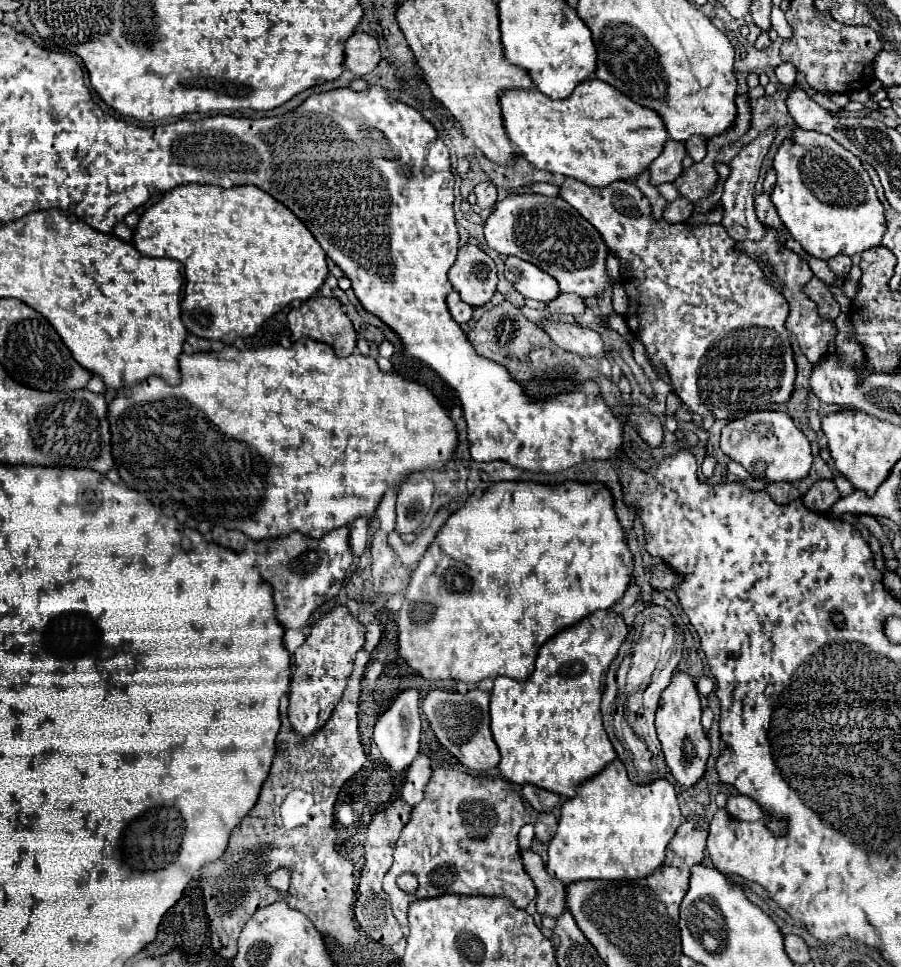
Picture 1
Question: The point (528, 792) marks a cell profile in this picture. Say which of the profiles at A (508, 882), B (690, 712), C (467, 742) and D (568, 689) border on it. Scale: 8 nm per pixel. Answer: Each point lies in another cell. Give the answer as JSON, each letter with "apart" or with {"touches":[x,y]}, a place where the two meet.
{"A":{"touches":[524,800]},"B":"apart","C":"apart","D":{"touches":[542,788]}}

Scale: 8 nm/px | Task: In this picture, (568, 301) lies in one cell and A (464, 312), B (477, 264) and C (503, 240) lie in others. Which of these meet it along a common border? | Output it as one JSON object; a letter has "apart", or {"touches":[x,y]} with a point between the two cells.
{"A":"apart","B":"apart","C":{"touches":[575,294]}}

